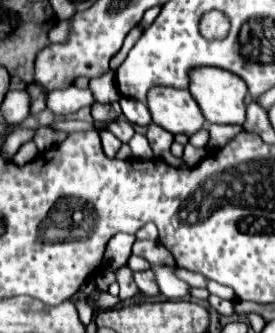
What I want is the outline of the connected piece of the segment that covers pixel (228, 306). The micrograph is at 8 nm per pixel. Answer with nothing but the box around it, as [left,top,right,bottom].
[209,296,236,316]

